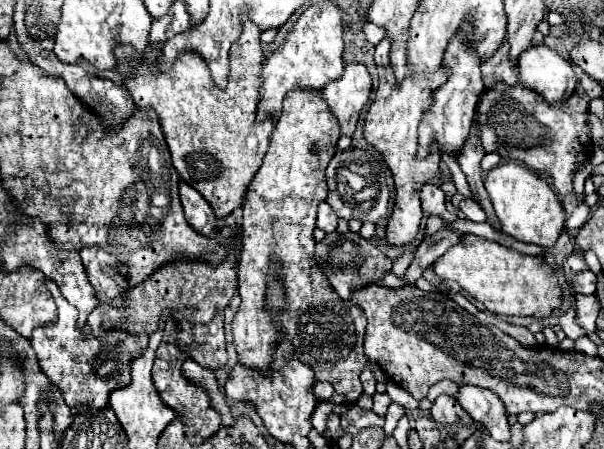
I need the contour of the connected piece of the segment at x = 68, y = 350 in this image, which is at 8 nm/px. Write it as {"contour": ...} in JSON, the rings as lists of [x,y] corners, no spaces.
{"contour":[[[49,279],[43,283],[57,303],[57,319],[35,329],[31,335],[31,347],[37,353],[41,371],[45,371],[45,375],[57,383],[57,387],[63,391],[65,403],[75,413],[79,413],[81,407],[103,409],[103,405],[109,401],[109,391],[129,383],[129,363],[145,351],[147,333],[137,335],[123,329],[109,329],[101,337],[87,337],[85,327],[77,325],[77,309],[67,303],[57,283]]]}

